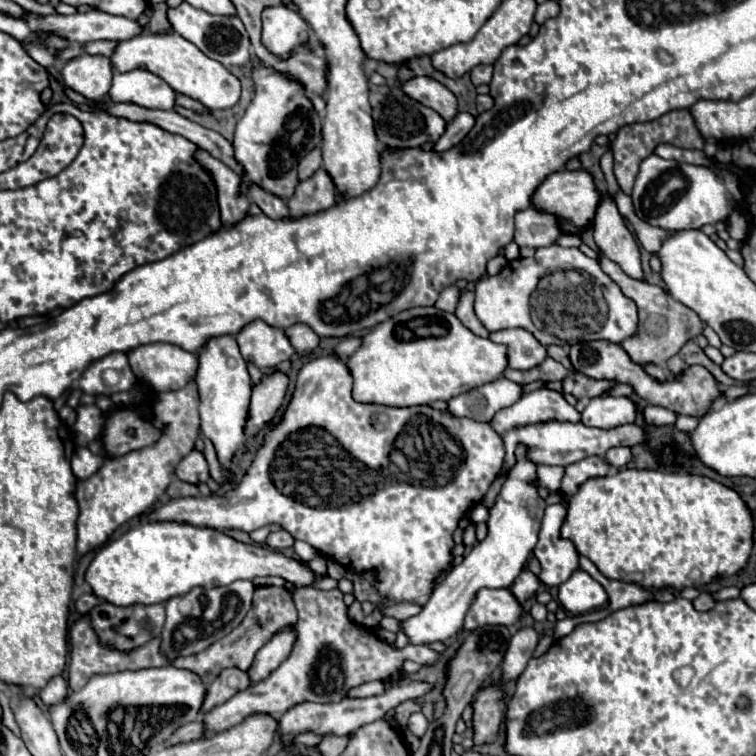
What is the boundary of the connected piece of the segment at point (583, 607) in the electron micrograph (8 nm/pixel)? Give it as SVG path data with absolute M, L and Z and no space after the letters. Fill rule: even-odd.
M579 569L559 587L559 601L569 613L579 615L603 607L607 603L607 593L591 575Z

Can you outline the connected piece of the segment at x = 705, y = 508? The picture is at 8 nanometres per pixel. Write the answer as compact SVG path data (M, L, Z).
M621 469L611 477L593 477L587 479L585 483L579 485L577 493L569 497L567 501L567 517L561 525L561 537L573 541L575 549L591 559L597 569L609 577L609 579L617 579L617 581L625 581L625 583L637 583L645 589L663 589L663 587L671 587L671 589L685 589L685 587L703 587L707 583L711 583L715 577L721 575L733 575L739 569L745 567L749 553L751 553L751 545L753 545L753 521L751 521L751 513L747 509L747 505L743 503L743 499L729 487L709 479L709 477L699 477L699 475L689 475L689 473L663 473L663 471L651 471L651 469Z

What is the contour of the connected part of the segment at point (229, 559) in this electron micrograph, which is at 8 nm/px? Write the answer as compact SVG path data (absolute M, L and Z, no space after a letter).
M159 521L159 523L143 523L139 527L129 529L123 533L119 539L113 543L107 543L107 547L101 547L97 555L93 557L91 565L85 571L85 581L91 585L93 593L119 607L129 607L129 605L153 605L153 603L163 603L171 597L185 595L193 587L215 587L215 585L229 585L235 579L249 579L253 581L259 575L275 575L281 577L295 587L309 587L315 583L319 577L315 571L309 569L307 563L287 557L279 551L271 551L269 547L263 545L243 545L225 533L209 527L193 527L185 523L175 523L175 521Z

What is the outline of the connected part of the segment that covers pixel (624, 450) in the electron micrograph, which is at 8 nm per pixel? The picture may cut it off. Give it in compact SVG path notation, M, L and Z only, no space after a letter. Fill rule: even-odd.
M615 447L615 449L609 449L605 453L605 457L607 457L607 463L611 467L621 469L621 467L625 467L631 461L631 449L629 447Z

